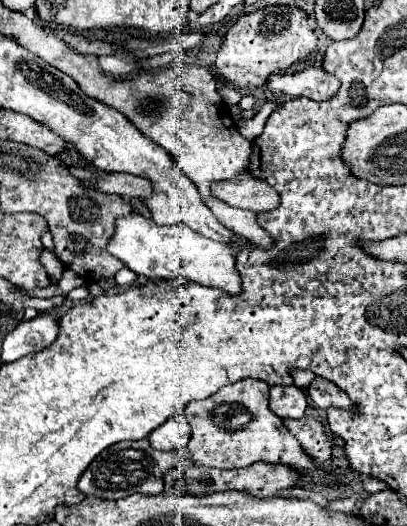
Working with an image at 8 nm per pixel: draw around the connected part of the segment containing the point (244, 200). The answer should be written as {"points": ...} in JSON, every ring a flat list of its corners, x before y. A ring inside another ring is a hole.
{"points":[[244,172,238,178,214,182,210,186,210,194,232,208,252,210,252,212,266,212,278,206,278,192,272,186,254,178,252,174]]}

